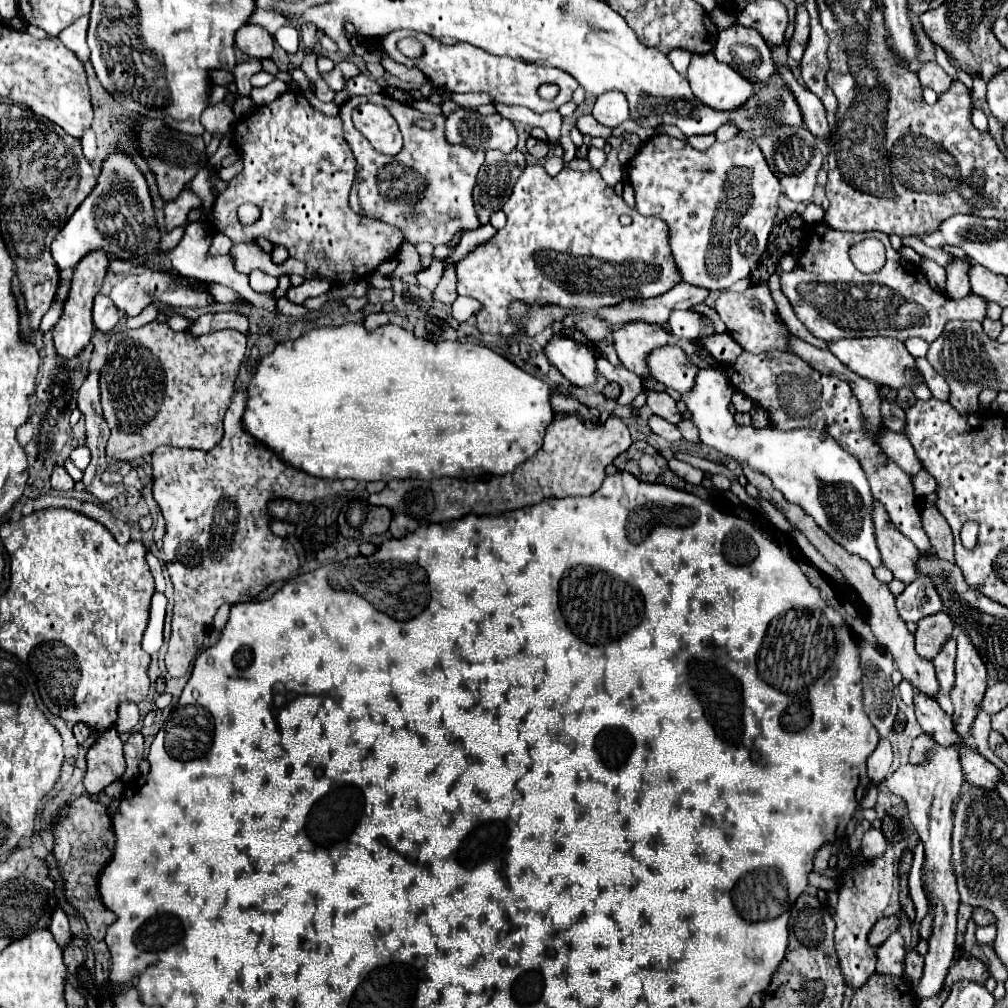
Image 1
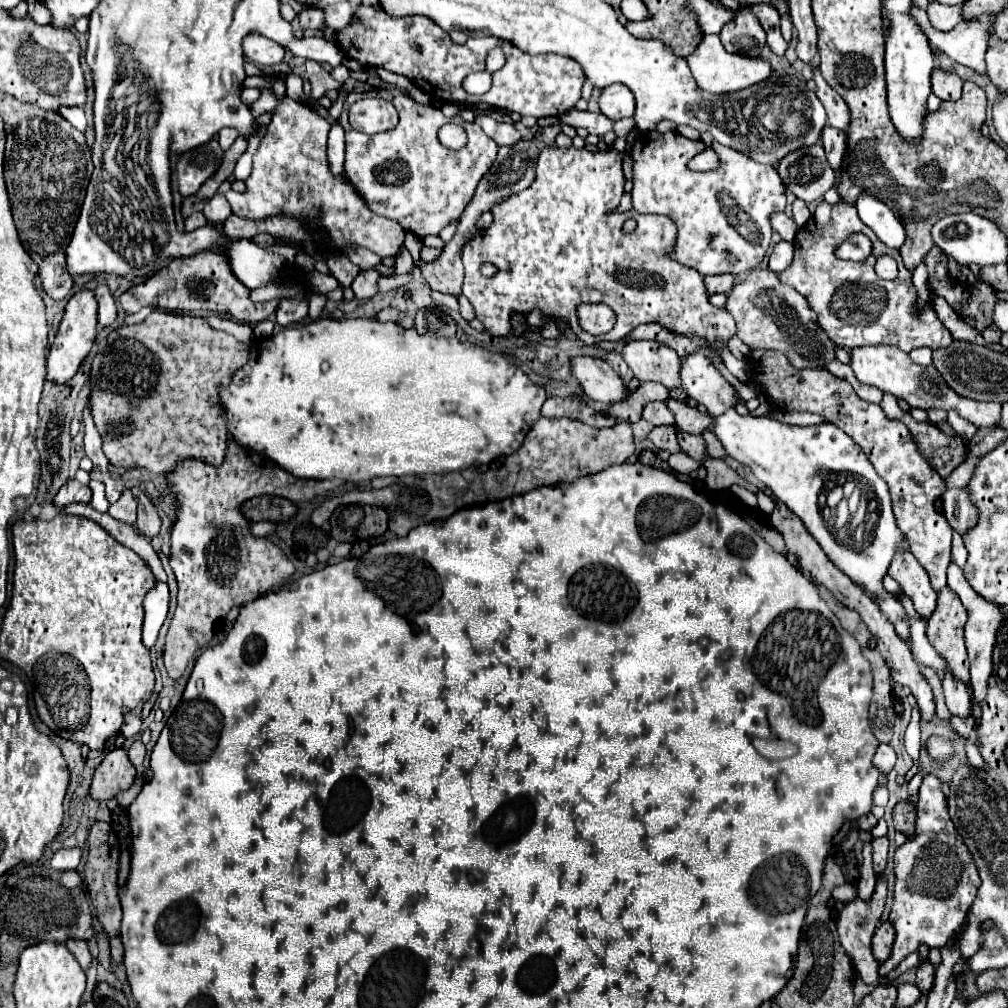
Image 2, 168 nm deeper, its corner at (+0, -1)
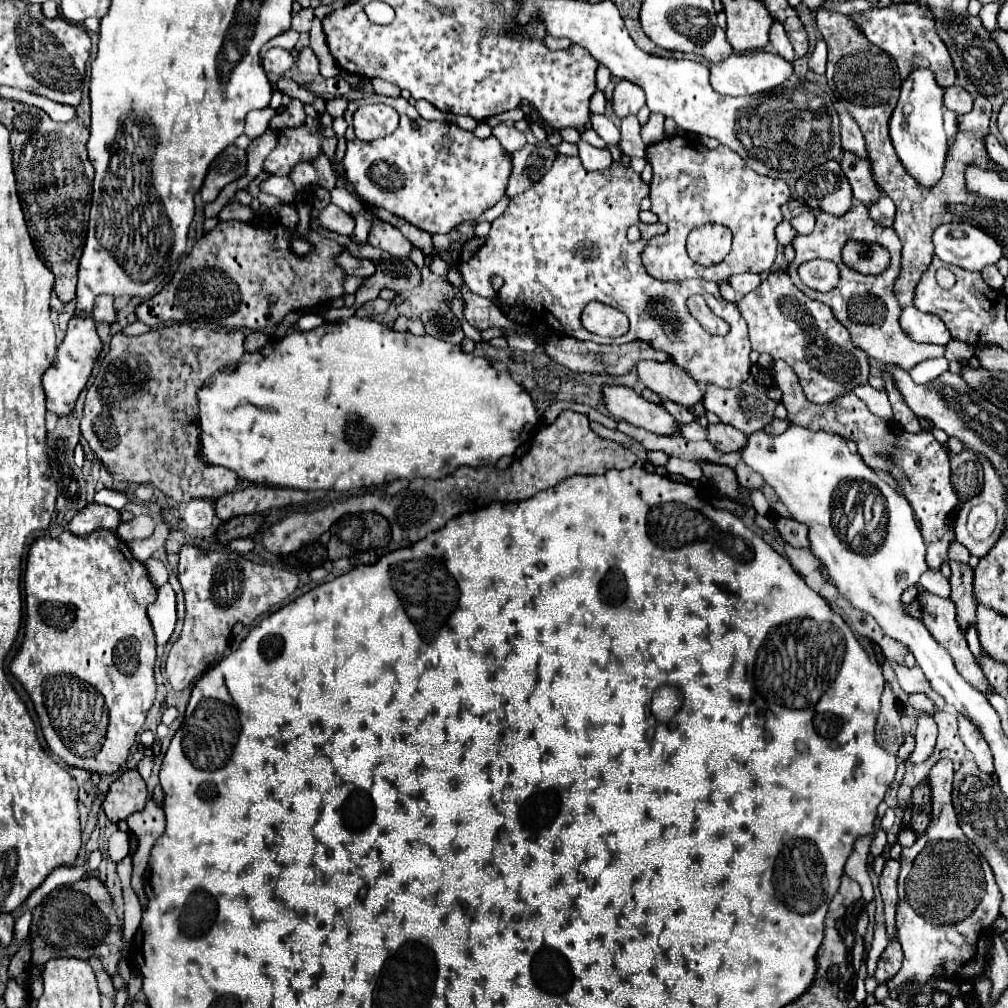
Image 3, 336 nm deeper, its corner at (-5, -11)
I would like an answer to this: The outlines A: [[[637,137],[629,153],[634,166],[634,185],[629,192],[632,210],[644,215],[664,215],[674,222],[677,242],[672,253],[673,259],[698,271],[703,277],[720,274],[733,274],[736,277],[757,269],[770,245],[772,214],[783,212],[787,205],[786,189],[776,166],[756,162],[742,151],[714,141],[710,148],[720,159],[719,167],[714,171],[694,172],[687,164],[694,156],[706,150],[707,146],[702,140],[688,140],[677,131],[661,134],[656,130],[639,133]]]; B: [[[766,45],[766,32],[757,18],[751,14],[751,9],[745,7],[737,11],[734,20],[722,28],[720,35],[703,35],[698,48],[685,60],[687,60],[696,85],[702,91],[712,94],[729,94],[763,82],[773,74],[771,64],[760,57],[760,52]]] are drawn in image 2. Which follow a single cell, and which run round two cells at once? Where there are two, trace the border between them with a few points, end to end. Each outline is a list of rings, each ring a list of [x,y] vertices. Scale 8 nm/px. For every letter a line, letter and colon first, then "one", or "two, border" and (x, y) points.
A: one
B: two, border (719, 35), (721, 44), (728, 52), (739, 53), (748, 57), (761, 57)

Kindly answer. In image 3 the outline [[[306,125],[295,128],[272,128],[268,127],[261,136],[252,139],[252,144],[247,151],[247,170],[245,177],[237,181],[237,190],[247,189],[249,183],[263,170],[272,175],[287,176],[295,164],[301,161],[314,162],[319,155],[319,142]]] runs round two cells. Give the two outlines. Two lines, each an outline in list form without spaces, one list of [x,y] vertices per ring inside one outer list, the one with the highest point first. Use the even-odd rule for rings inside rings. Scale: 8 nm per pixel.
[[[306,125],[282,129],[277,146],[264,164],[272,175],[287,176],[295,164],[314,162],[319,155],[319,142]]]
[[[268,127],[261,136],[252,139],[252,144],[246,149],[247,170],[245,177],[237,181],[237,190],[247,189],[249,183],[264,170],[265,161],[277,146],[281,131],[282,129],[279,128]]]

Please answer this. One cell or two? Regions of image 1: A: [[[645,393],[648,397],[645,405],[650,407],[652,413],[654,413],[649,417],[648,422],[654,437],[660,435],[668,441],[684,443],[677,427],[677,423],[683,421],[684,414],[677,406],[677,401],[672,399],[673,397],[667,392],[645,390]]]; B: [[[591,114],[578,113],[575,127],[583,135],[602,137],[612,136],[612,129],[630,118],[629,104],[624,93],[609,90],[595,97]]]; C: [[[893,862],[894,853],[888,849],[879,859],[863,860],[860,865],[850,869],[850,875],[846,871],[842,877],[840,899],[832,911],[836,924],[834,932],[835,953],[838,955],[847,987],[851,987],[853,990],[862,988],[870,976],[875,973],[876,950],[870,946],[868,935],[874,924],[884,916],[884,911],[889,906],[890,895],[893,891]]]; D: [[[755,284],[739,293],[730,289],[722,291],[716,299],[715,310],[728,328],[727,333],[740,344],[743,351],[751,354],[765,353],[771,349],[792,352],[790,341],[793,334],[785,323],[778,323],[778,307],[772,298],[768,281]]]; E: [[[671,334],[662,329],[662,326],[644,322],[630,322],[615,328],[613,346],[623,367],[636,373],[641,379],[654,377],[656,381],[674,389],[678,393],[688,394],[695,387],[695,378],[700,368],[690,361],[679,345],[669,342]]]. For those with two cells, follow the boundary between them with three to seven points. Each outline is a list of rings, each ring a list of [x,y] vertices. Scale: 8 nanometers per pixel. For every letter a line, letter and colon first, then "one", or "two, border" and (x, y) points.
A: two, border (653, 415), (656, 414), (676, 424)
B: two, border (591, 113), (599, 122), (611, 129)
C: one
D: one
E: two, border (668, 341), (666, 344), (652, 350), (647, 356), (647, 367), (653, 376)

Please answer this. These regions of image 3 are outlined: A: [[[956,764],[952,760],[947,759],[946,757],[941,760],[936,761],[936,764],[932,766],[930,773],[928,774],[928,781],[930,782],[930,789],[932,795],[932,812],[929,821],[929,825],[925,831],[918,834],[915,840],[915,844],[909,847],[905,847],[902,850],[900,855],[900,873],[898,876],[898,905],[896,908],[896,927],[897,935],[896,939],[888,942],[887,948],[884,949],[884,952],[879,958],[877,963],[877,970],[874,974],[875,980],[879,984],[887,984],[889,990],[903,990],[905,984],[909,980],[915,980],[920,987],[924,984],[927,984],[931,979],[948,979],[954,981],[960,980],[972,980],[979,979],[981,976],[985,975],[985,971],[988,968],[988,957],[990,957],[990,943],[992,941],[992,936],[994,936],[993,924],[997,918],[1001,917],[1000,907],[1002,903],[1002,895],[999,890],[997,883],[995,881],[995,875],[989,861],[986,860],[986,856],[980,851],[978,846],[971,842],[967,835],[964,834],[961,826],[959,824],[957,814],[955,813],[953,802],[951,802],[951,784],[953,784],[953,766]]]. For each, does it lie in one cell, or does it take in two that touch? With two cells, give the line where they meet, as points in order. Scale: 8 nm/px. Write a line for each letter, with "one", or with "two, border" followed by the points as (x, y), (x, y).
A: two, border (896, 938), (903, 953), (903, 958), (901, 966), (894, 976), (885, 983)

